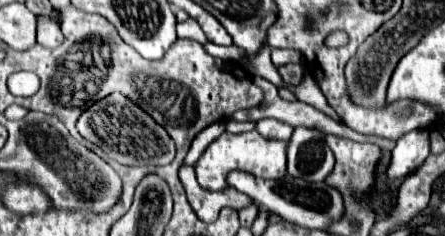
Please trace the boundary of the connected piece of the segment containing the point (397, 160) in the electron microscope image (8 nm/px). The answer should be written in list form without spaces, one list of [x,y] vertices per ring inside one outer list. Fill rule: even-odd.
[[[413,130],[399,138],[397,146],[393,148],[393,158],[389,164],[391,178],[405,178],[407,174],[415,172],[425,158],[429,156],[429,132],[427,130]]]

